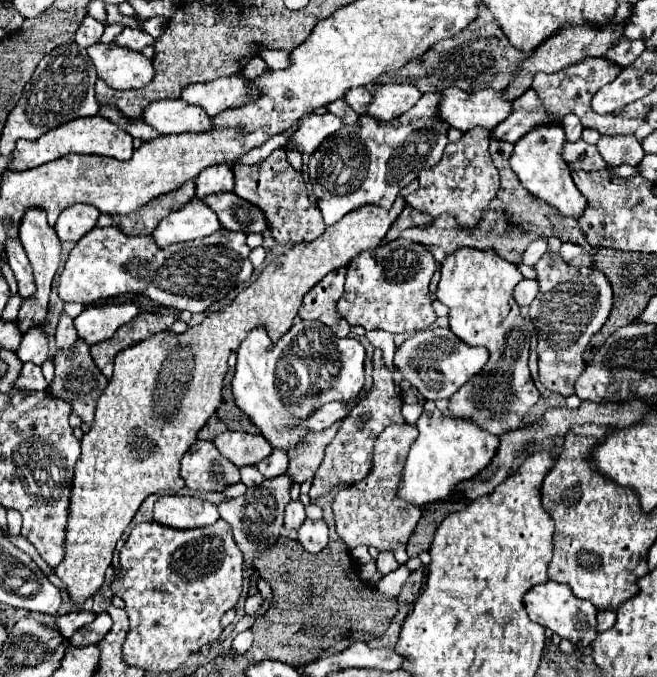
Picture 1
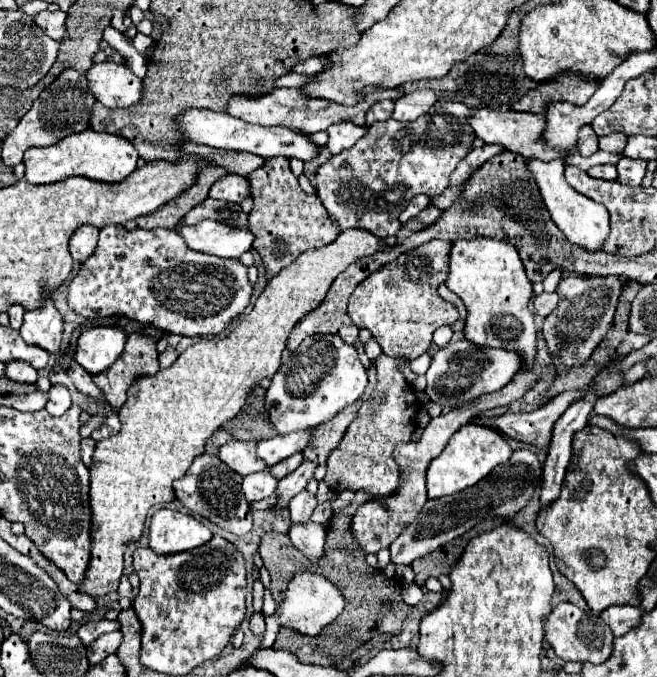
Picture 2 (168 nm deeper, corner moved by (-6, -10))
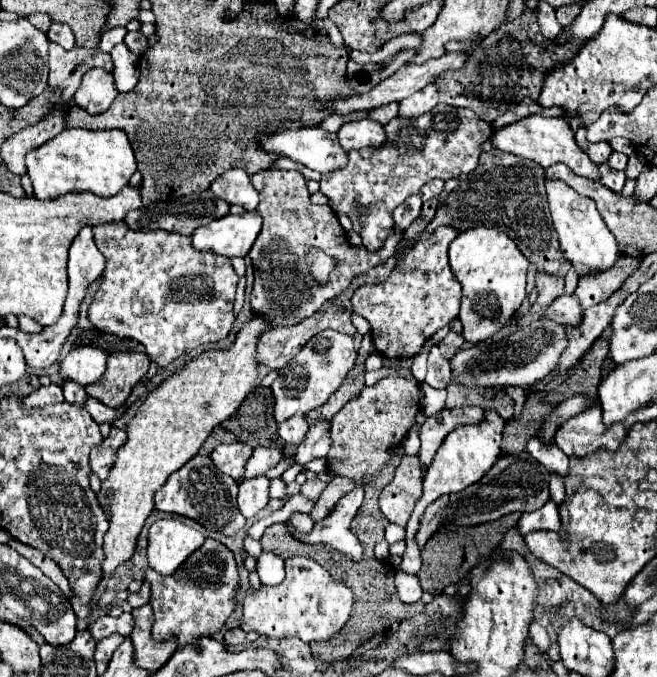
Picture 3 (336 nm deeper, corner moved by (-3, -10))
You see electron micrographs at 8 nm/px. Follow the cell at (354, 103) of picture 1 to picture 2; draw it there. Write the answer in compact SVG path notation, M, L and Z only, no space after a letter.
M378 101L376 105L372 105L372 109L366 113L366 125L372 125L376 121L386 121L388 117L392 117L392 107L394 101Z

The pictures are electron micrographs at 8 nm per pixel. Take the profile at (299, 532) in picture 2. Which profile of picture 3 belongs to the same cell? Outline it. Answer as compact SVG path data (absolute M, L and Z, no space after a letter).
M293 513L291 517L289 517L289 521L287 521L295 531L299 531L299 533L311 533L311 529L313 529L313 519L307 515L307 513Z

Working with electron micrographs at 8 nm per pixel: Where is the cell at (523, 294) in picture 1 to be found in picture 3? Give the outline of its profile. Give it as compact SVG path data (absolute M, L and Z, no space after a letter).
M561 295L555 301L549 303L549 307L543 313L545 319L551 319L555 323L569 323L569 325L579 325L583 311L577 303L577 299L573 299L571 295Z

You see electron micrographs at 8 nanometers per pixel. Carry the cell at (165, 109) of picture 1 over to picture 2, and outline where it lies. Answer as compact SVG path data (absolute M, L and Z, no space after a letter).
M192 109L180 115L178 121L178 131L186 135L190 141L216 147L216 149L234 149L234 151L248 151L252 155L260 155L264 159L272 157L286 157L286 159L300 159L302 163L312 161L320 147L314 145L308 135L292 131L288 127L264 127L264 125L250 125L244 123L242 119L234 119L228 113L216 113L208 109Z

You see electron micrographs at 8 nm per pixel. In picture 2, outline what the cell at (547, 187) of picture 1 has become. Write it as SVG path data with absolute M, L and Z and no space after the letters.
M530 159L528 167L540 187L540 195L546 203L546 209L550 211L552 221L558 225L558 229L566 235L566 239L576 245L576 247L584 247L586 251L602 251L604 249L604 239L608 237L610 231L610 221L608 221L608 211L604 205L580 195L576 189L568 187L568 181L564 179L564 161L556 159L556 161L538 161L538 159Z

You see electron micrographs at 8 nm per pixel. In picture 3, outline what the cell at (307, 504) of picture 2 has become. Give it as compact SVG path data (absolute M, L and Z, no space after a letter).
M325 471L319 473L317 479L305 481L305 483L301 485L301 495L307 497L307 499L311 499L311 501L317 501L319 495L321 495L321 491L325 489L325 485L327 485L331 479L333 479L333 475L329 475L329 471L327 471L327 473L325 473Z

